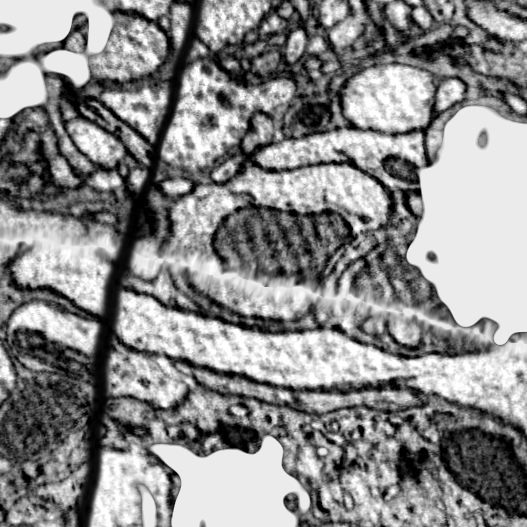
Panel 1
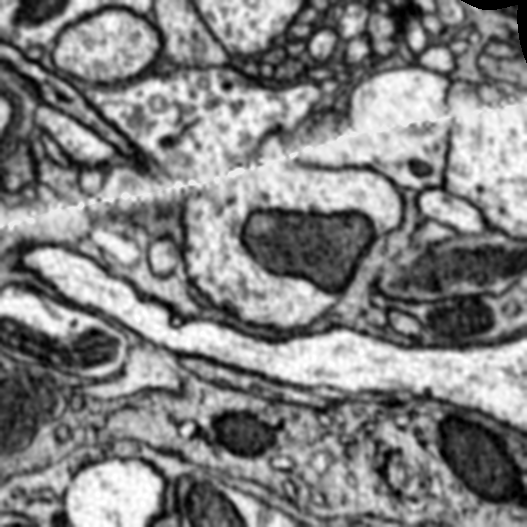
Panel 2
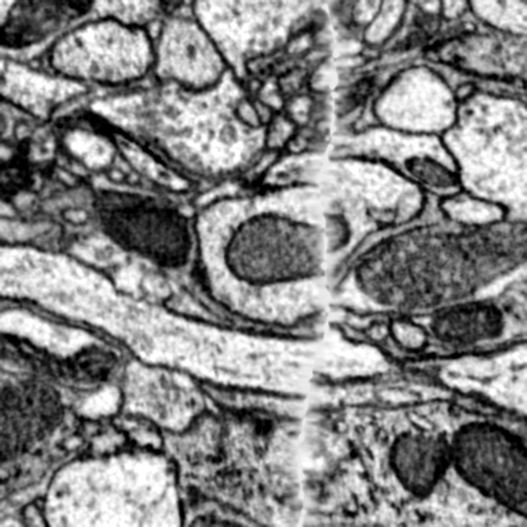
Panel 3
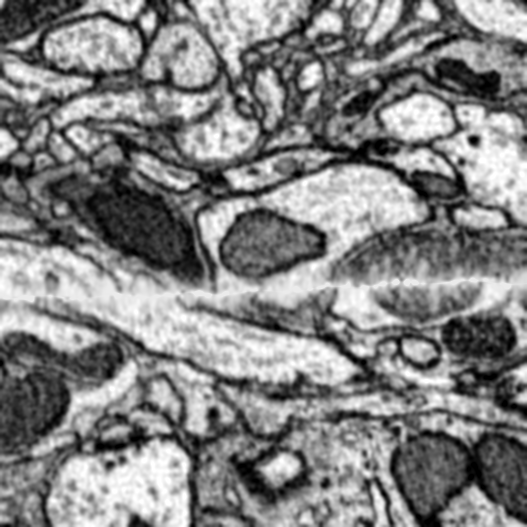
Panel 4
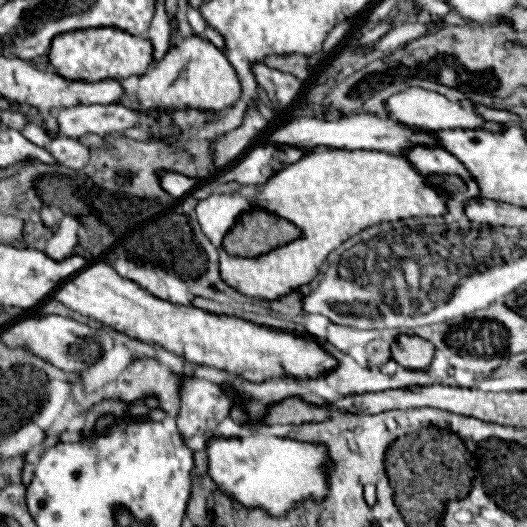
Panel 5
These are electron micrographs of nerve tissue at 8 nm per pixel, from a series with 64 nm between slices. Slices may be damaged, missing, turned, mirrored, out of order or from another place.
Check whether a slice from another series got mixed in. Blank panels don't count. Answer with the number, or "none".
none

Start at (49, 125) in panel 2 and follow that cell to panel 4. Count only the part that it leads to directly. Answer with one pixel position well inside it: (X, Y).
(210, 130)

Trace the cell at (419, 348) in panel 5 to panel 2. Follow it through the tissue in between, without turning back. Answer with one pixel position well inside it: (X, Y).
(411, 328)

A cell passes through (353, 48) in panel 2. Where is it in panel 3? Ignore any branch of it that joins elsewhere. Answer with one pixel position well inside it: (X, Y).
(384, 27)

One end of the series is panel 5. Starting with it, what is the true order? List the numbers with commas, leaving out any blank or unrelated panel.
5, 4, 3, 1, 2

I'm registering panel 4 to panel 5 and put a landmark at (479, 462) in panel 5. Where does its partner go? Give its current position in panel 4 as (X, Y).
(489, 466)

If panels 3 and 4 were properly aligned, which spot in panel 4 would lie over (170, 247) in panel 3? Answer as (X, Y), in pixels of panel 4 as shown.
(165, 240)

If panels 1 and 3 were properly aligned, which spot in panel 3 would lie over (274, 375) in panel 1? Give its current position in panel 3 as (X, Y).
(279, 384)

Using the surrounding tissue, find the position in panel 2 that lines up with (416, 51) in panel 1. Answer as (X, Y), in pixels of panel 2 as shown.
(429, 57)

